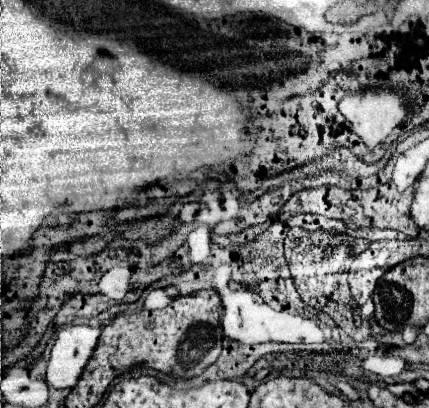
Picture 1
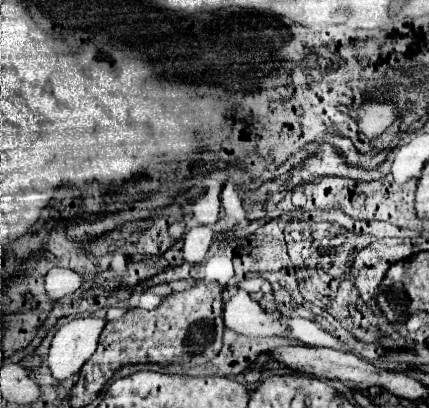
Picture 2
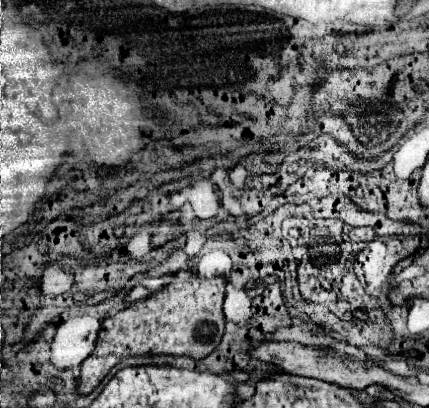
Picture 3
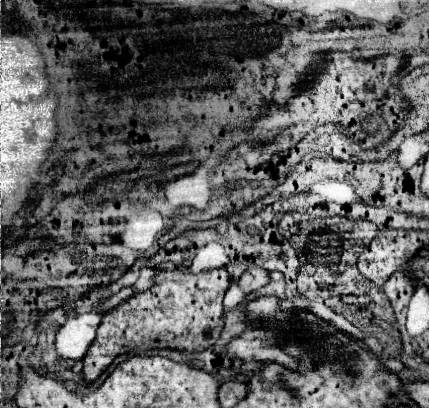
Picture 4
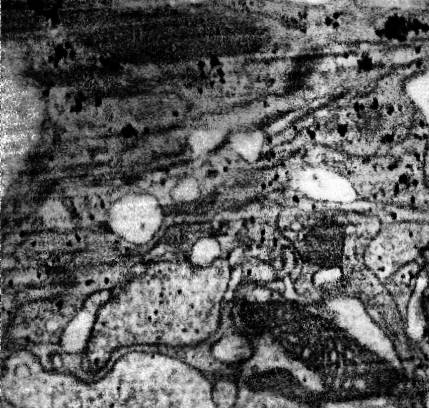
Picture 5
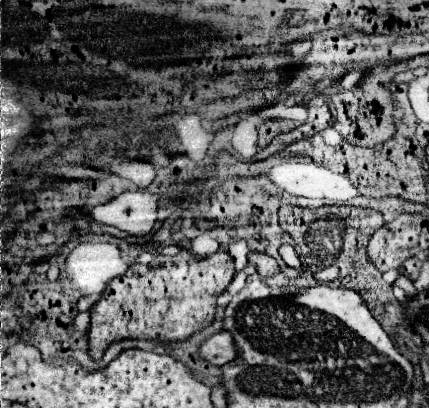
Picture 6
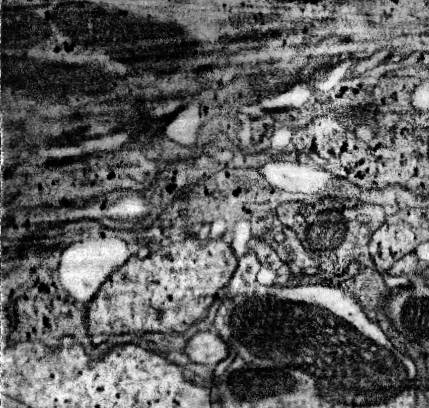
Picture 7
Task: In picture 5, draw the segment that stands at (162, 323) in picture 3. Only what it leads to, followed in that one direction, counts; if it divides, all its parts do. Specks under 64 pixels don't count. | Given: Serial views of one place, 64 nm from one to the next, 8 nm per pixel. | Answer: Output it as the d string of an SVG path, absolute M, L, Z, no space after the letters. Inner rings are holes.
M216 258L206 268L196 268L190 260L160 260L148 264L144 276L130 276L120 294L98 308L96 324L88 340L86 356L94 370L106 364L112 350L130 344L188 346L208 338L220 320L220 300L230 282L228 258Z

